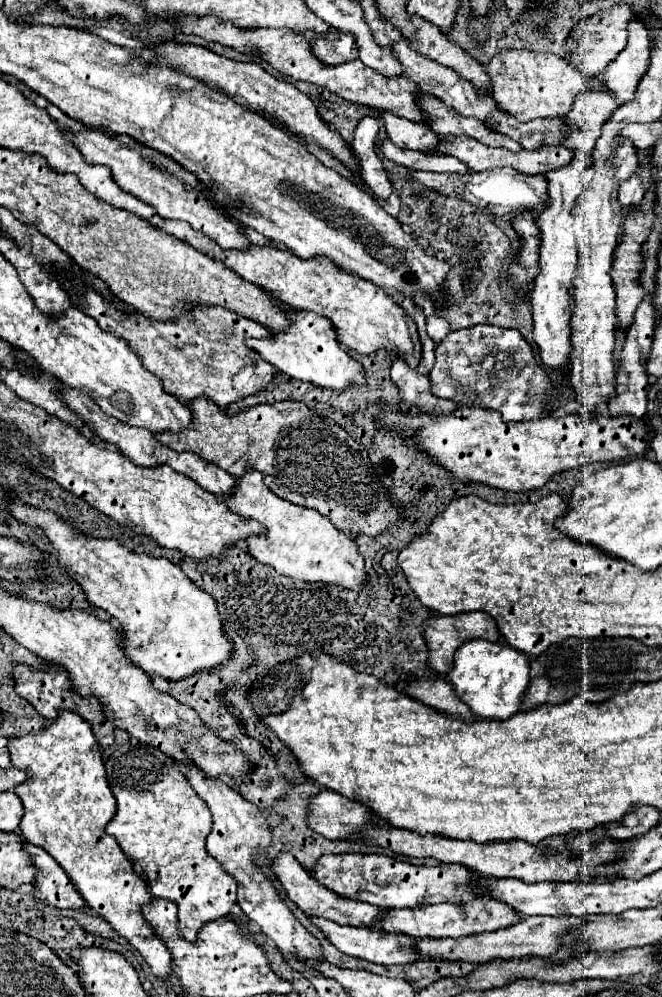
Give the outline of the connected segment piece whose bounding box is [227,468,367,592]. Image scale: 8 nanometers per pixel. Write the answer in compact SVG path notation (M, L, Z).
M247 468L241 478L237 478L237 486L233 494L227 498L227 504L233 512L255 518L265 526L265 536L249 536L247 552L259 560L261 564L273 566L279 574L291 576L297 580L309 582L327 582L337 584L347 590L361 592L367 588L367 574L363 568L363 558L357 552L357 544L353 538L337 530L329 518L319 514L317 510L291 504L279 496L275 496L265 484L263 476Z

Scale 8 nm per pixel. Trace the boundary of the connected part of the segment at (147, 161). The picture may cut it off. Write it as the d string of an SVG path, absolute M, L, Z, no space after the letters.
M89 130L81 134L73 134L73 142L79 146L81 154L89 164L105 164L111 168L115 182L125 190L141 198L143 202L157 208L157 214L167 220L185 220L195 230L217 240L221 248L247 248L251 242L239 234L239 222L231 218L225 210L215 208L209 196L205 196L205 188L197 184L197 178L191 172L185 172L175 160L169 156L161 156L143 144L137 144L131 136L113 136L99 130Z

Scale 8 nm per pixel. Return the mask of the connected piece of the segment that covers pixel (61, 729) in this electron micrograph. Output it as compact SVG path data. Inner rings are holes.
M61 710L51 724L35 734L9 738L7 746L11 764L29 772L29 780L17 786L17 796L25 806L21 820L23 838L49 852L77 884L91 910L101 914L139 950L155 976L167 978L173 968L169 950L141 916L141 906L151 900L149 888L133 872L117 840L105 834L105 824L115 812L115 800L105 778L97 738L89 724L79 714Z

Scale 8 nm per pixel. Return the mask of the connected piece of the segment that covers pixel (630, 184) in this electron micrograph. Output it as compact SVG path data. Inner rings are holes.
M631 176L631 178L623 180L619 186L619 202L623 206L637 206L643 200L643 194L645 194L645 188L643 188L639 176Z

